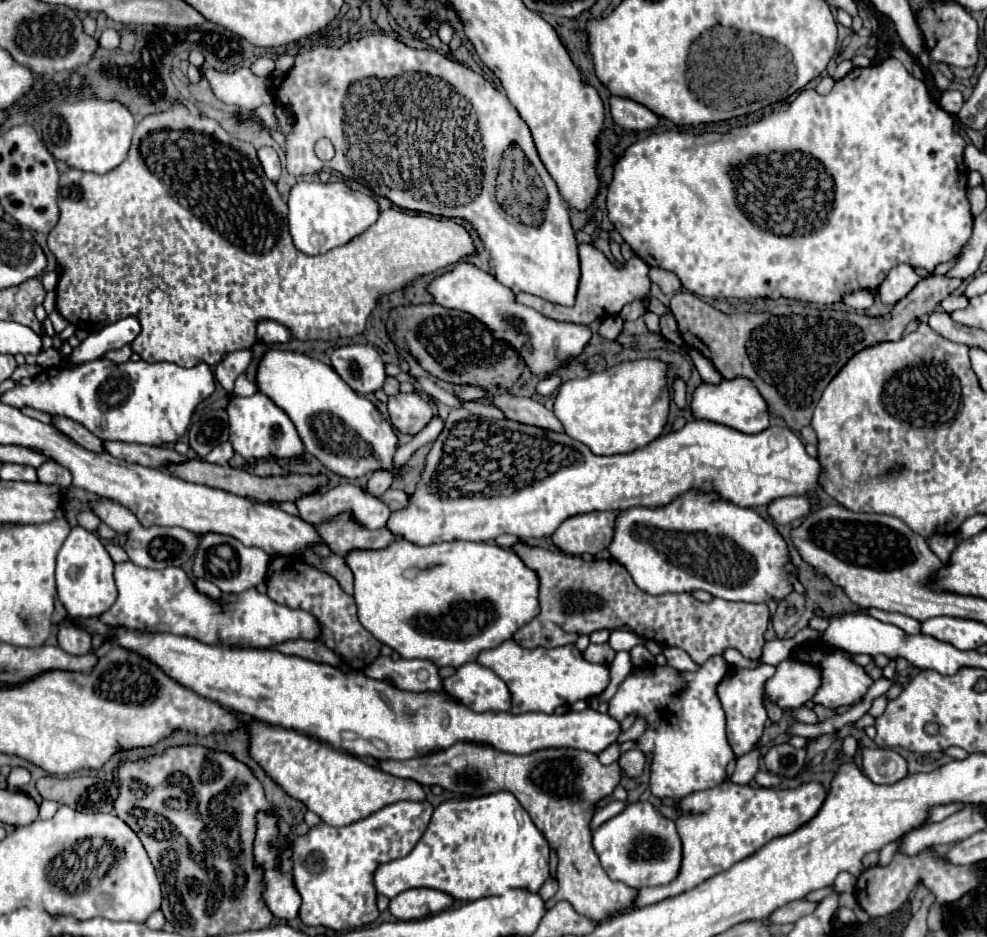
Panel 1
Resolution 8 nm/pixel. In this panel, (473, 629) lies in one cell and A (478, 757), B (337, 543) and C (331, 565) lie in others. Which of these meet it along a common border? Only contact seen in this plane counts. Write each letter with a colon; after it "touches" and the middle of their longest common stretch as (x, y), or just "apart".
A: apart
B: touches (373, 550)
C: touches (351, 572)

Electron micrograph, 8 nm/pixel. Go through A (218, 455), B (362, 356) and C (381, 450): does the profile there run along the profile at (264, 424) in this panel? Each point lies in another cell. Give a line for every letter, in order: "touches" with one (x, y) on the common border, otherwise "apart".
A: touches (231, 446)
B: apart
C: touches (287, 416)

